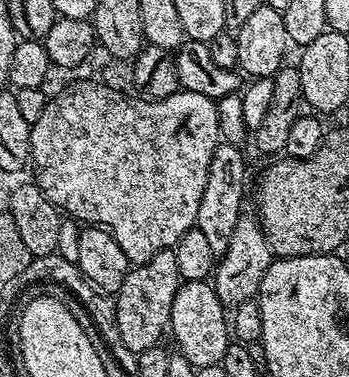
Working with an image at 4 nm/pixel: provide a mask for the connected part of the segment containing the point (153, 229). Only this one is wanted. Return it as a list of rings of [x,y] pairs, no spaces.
[[[80,80],[77,84],[62,89],[57,96],[53,95],[48,101],[46,110],[42,110],[38,122],[31,124],[32,129],[30,130],[30,154],[32,155],[30,168],[31,171],[36,171],[34,182],[42,190],[42,194],[46,194],[46,198],[50,198],[50,202],[71,219],[88,226],[107,228],[118,242],[118,246],[126,250],[126,258],[132,266],[150,262],[154,254],[167,248],[175,248],[178,238],[182,238],[186,230],[196,226],[198,206],[202,202],[202,190],[206,190],[206,174],[210,170],[210,158],[217,144],[222,140],[218,126],[216,101],[206,98],[206,94],[194,94],[181,90],[170,94],[170,98],[161,100],[139,99],[135,100],[134,97],[127,96],[126,93],[119,92],[118,89],[111,88],[108,84],[99,84],[96,80]]]

